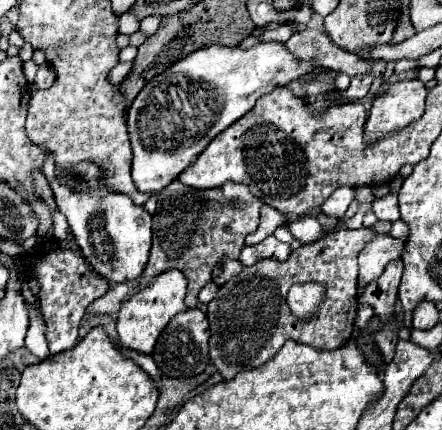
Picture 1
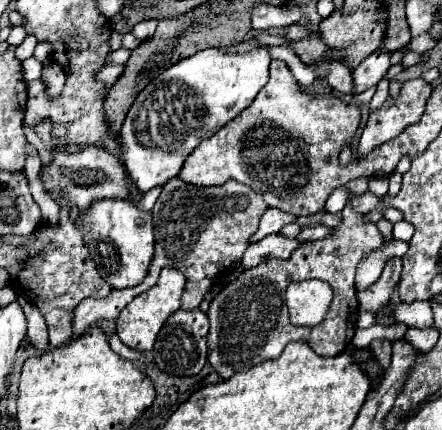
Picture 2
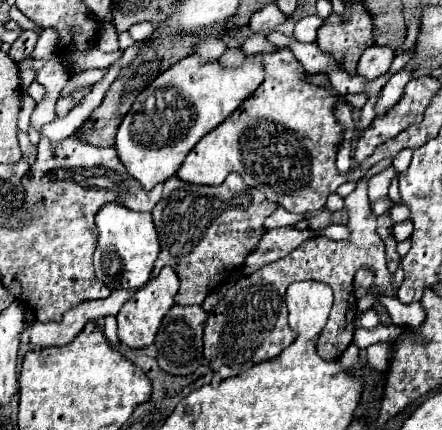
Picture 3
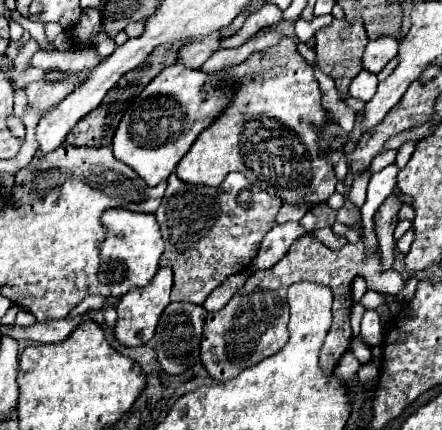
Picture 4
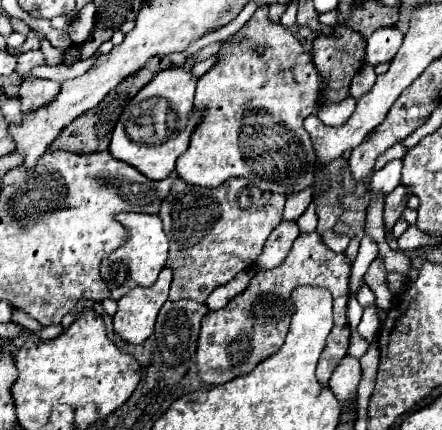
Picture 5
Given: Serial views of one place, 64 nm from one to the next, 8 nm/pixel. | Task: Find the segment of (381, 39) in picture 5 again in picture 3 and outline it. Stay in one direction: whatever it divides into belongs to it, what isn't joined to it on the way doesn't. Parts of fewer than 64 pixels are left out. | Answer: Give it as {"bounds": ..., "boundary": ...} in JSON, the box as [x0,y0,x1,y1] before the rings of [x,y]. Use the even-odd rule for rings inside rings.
{"bounds":[358,46,394,82],"boundary":[[[374,46],[364,52],[358,64],[358,76],[364,78],[364,82],[372,82],[384,72],[388,72],[390,64],[394,60],[394,50],[388,46]]]}

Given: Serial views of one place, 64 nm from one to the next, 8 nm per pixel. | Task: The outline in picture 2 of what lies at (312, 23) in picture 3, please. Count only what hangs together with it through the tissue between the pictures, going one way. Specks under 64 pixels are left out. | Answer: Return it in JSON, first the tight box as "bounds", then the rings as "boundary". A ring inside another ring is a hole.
{"bounds":[284,24,310,40],"boundary":[[[292,24],[292,26],[288,26],[286,30],[284,30],[284,38],[286,40],[298,40],[298,38],[304,38],[304,36],[308,36],[310,34],[310,30],[306,28],[306,26],[300,26],[300,24]]]}

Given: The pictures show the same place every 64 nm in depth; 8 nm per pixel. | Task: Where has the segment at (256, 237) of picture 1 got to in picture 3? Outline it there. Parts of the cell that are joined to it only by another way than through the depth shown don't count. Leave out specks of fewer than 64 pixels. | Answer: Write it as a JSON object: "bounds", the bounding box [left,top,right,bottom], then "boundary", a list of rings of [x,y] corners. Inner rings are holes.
{"bounds":[264,208,304,230],"boundary":[[[276,208],[266,220],[264,220],[264,230],[274,230],[274,228],[282,228],[282,226],[294,226],[296,222],[300,222],[304,216],[296,216],[292,212],[284,212],[284,208]]]}

